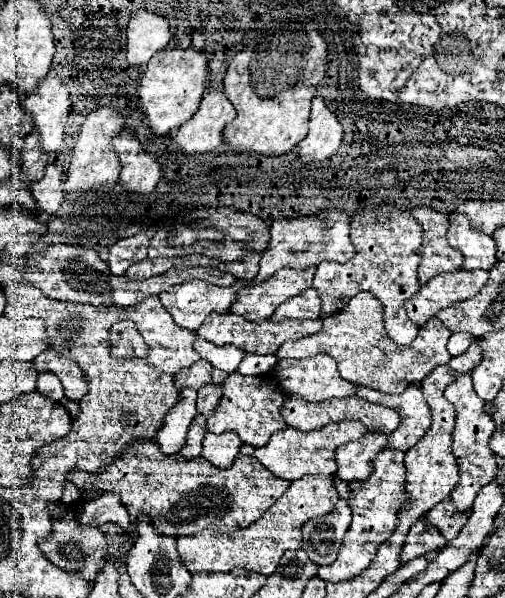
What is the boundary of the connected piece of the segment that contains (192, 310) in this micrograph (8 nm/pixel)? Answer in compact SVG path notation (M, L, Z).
M237 279L231 287L223 289L211 287L207 281L187 281L169 287L159 295L159 299L179 327L197 331L211 313L227 313L227 307L235 301L235 291L243 285L251 285L251 281Z

